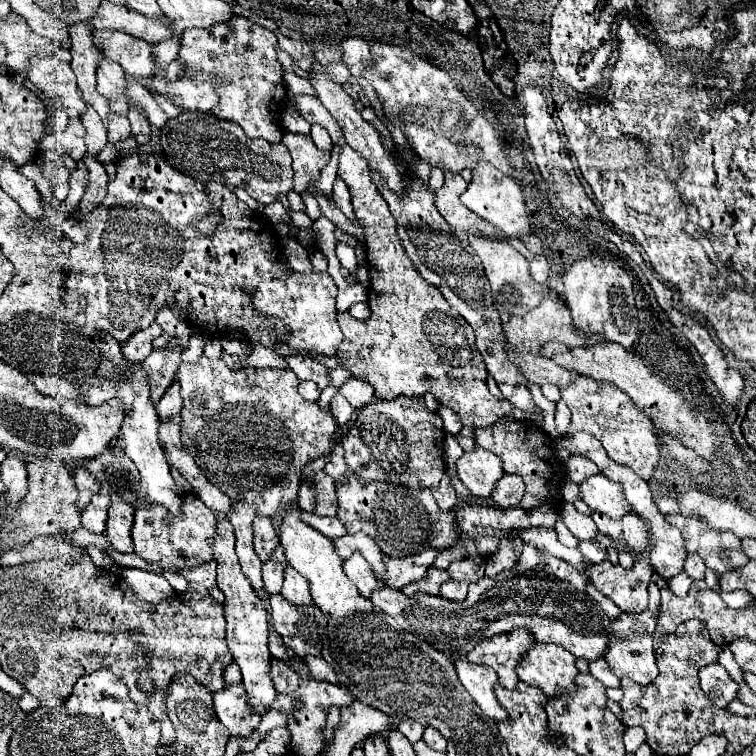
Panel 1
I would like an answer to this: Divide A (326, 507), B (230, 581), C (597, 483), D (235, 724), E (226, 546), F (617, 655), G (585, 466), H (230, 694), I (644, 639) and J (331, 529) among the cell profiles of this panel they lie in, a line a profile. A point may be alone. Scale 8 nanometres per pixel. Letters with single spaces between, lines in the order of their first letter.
A
B E
C
D H
F I
G
J

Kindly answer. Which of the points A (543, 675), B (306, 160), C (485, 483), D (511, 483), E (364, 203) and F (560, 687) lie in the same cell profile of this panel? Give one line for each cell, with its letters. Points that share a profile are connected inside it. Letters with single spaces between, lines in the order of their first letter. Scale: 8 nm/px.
A F
B
C
D
E

